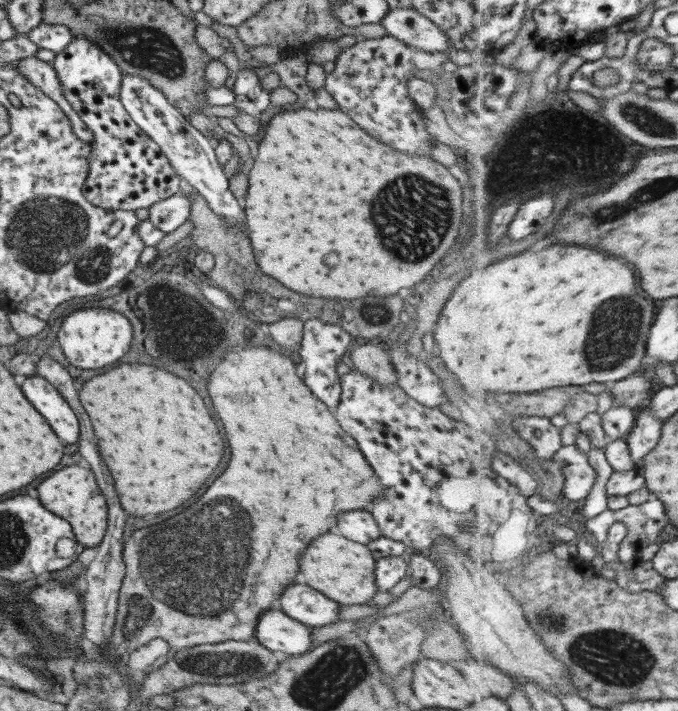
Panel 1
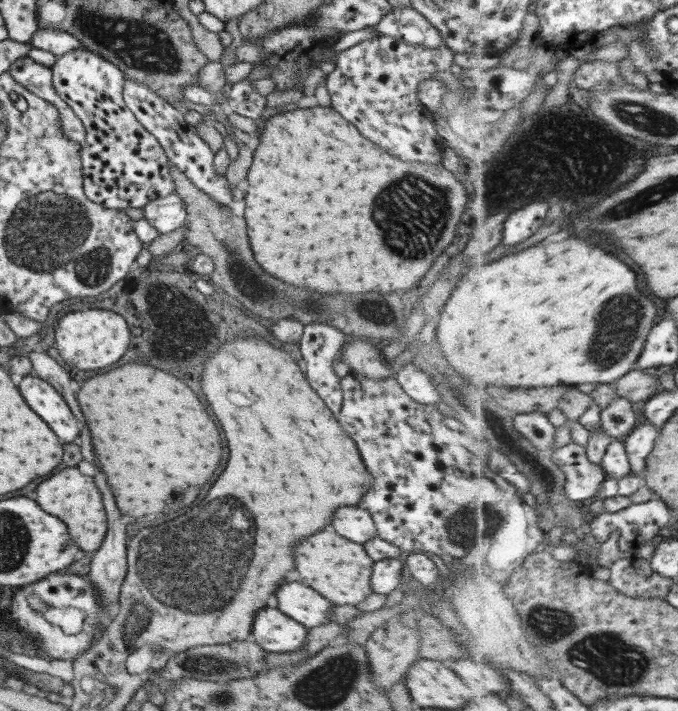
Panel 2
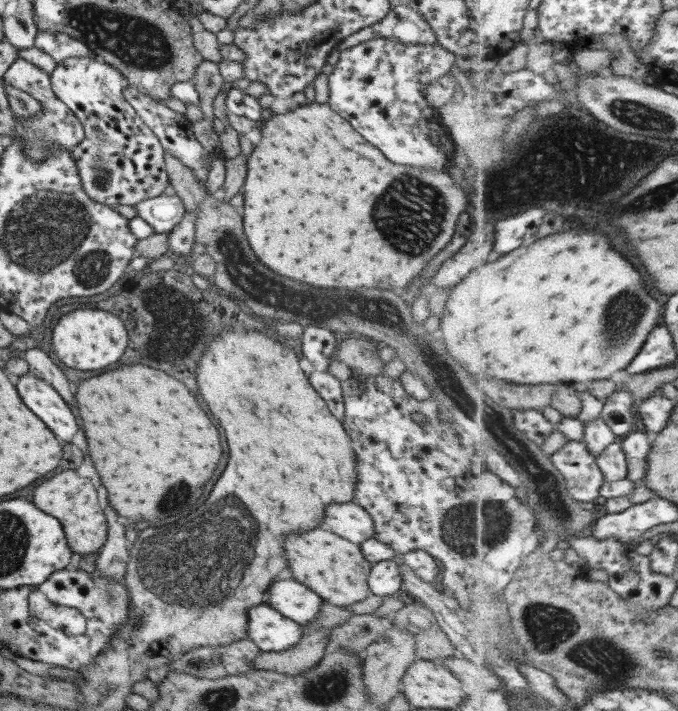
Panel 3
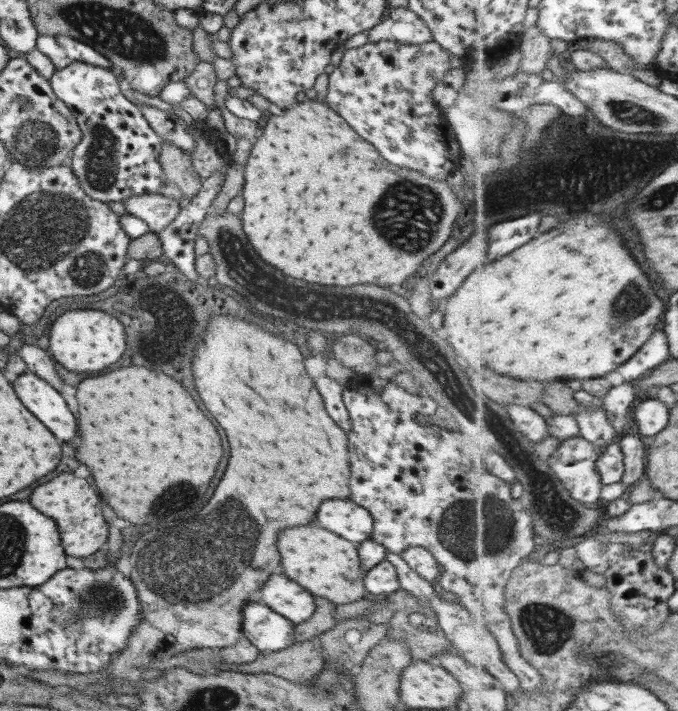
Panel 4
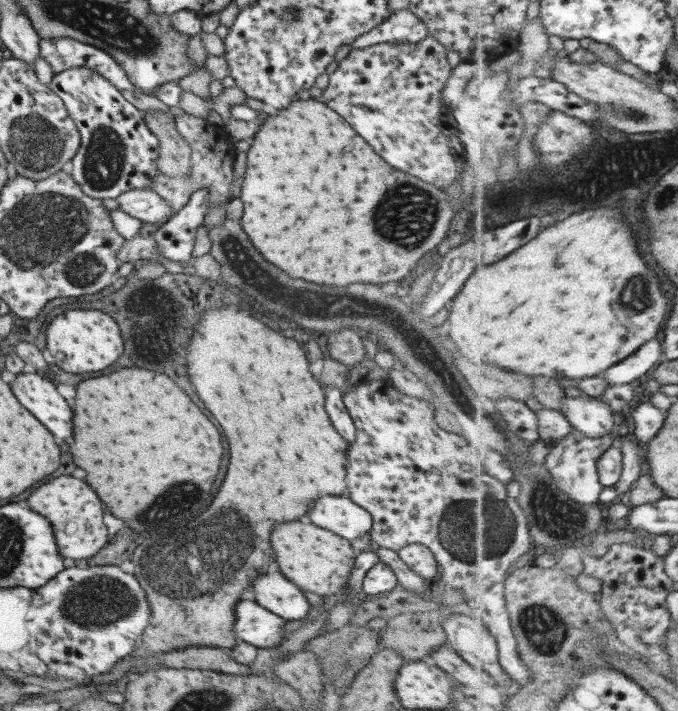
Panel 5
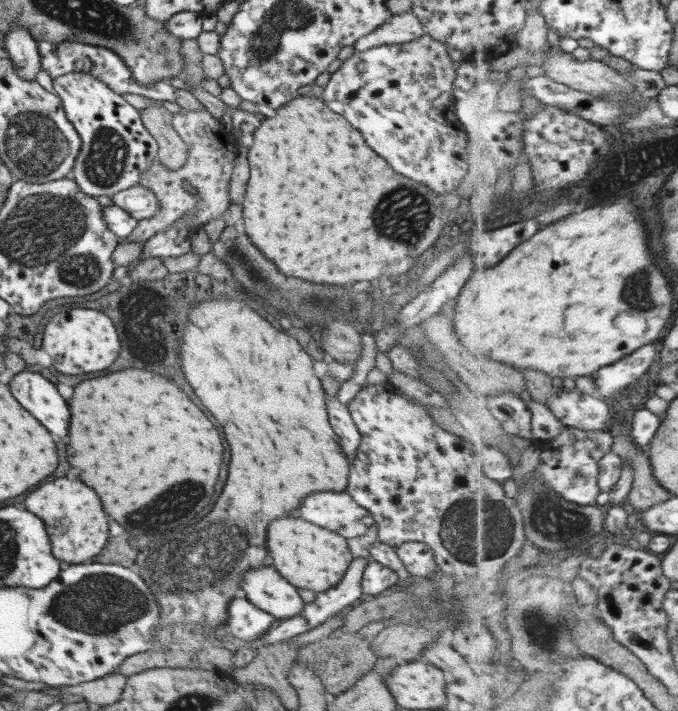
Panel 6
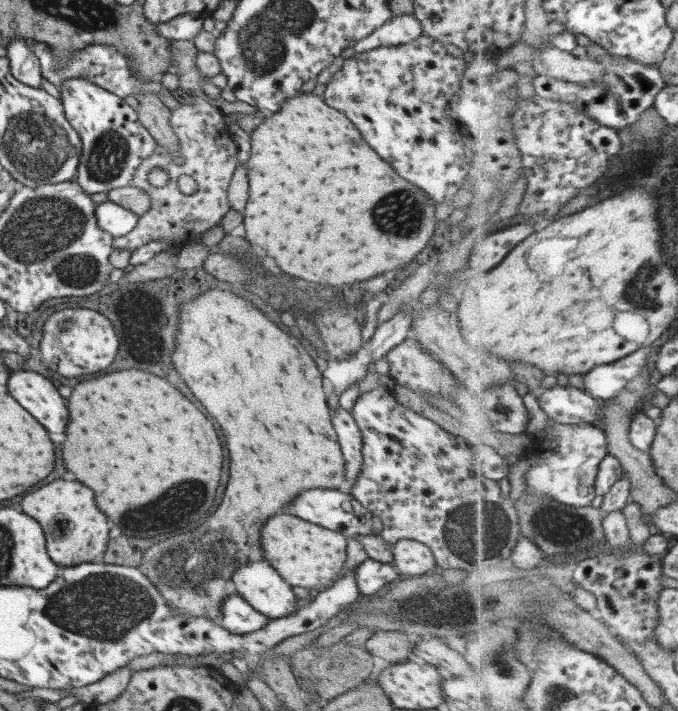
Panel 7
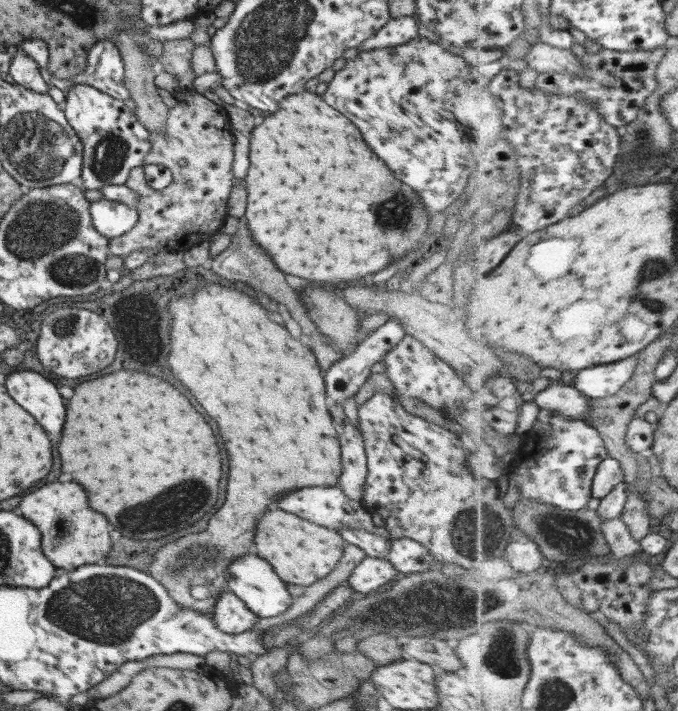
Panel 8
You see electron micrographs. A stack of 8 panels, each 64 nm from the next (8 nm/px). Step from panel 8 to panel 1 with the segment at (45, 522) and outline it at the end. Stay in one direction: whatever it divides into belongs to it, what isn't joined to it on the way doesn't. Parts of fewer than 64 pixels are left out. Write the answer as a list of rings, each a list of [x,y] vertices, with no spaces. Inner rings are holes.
[[[67,466],[51,476],[47,476],[37,486],[39,502],[49,510],[61,516],[69,522],[75,541],[79,541],[85,548],[97,546],[101,542],[101,536],[105,532],[105,518],[107,518],[107,506],[103,496],[97,490],[97,484],[93,480],[93,474],[81,466]]]

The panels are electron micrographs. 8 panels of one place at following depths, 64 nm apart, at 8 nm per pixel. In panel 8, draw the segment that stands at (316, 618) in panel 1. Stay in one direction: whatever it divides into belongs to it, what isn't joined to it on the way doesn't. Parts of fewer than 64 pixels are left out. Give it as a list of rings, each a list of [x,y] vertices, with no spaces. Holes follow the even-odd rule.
[[[237,556],[227,564],[224,581],[229,592],[233,593],[247,609],[259,618],[271,618],[285,612],[292,603],[293,597],[287,592],[285,584],[275,575],[272,566],[261,557]]]

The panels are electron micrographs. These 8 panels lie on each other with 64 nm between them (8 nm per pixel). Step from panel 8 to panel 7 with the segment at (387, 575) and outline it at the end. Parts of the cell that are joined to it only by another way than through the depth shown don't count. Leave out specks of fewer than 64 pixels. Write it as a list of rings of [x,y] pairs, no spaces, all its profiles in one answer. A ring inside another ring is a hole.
[[[371,558],[355,566],[355,581],[360,596],[369,596],[375,594],[377,590],[388,585],[395,580],[398,572],[391,564],[383,564]]]

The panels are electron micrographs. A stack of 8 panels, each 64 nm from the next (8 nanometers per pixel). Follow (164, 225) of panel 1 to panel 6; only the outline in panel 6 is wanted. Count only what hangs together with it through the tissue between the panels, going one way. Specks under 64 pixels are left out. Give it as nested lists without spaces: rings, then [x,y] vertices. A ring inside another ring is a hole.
[[[139,184],[111,194],[110,199],[113,205],[125,210],[135,220],[151,218],[155,212],[159,212],[155,194]]]

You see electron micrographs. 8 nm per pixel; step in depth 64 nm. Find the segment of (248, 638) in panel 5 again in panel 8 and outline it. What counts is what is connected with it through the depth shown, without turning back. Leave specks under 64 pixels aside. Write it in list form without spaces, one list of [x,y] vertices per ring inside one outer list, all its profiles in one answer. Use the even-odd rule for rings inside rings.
[[[229,590],[219,594],[219,600],[215,600],[210,616],[215,628],[234,635],[249,630],[259,622],[259,617],[249,611],[243,601]]]

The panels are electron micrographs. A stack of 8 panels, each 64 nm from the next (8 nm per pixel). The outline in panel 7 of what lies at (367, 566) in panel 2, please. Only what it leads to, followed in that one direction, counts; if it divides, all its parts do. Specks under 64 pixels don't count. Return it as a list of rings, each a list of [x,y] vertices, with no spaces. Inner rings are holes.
[[[275,514],[271,516],[261,530],[261,548],[267,561],[277,575],[291,587],[321,591],[327,582],[336,581],[345,562],[346,538],[315,524],[307,524],[295,516]]]

